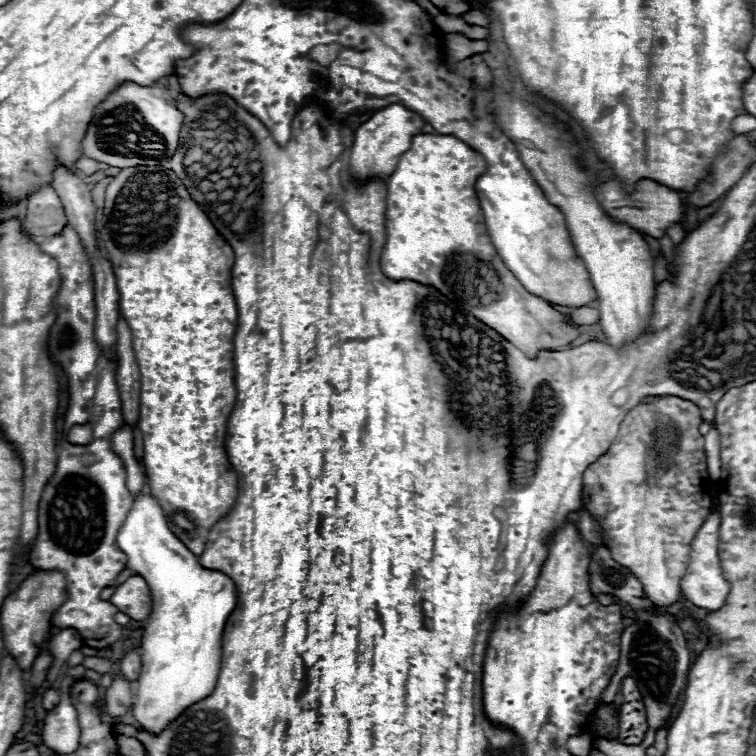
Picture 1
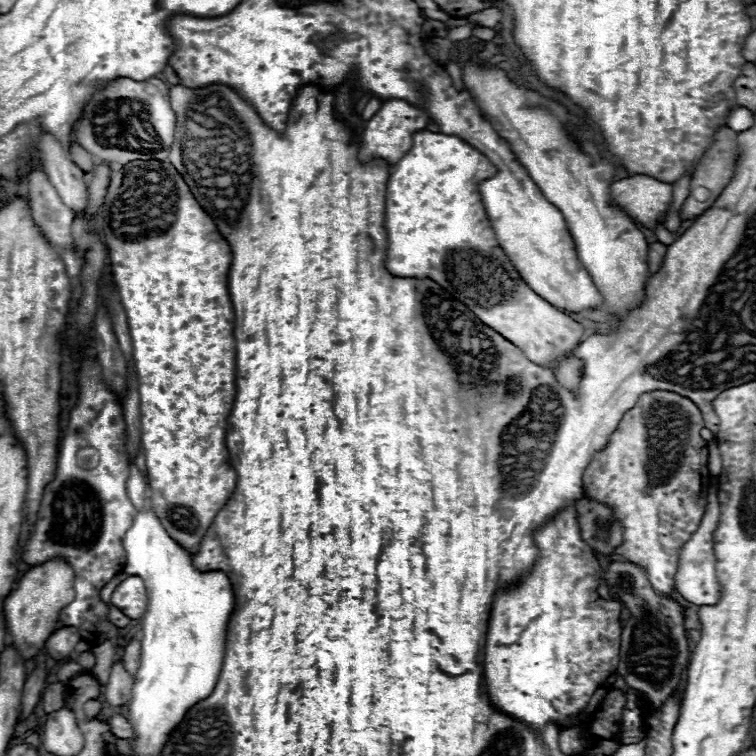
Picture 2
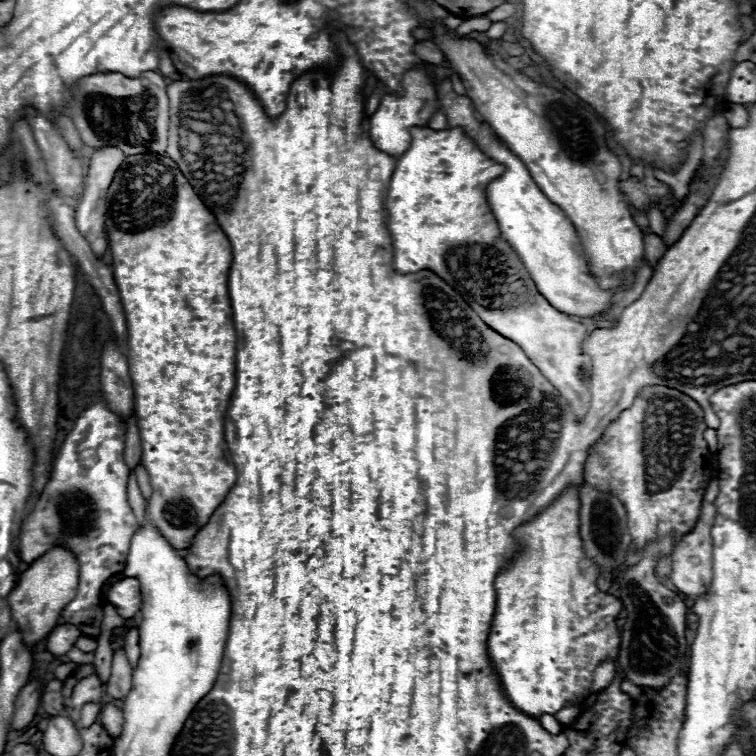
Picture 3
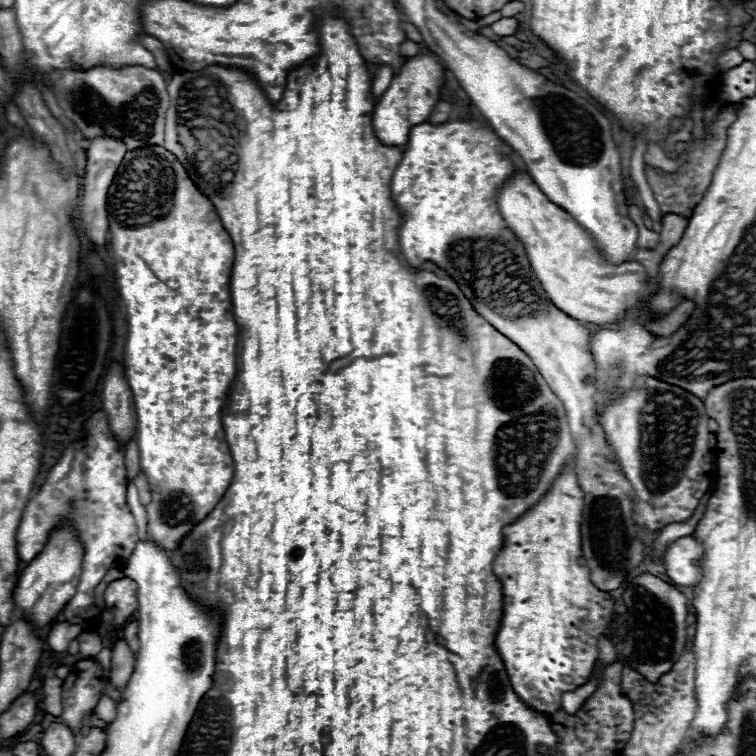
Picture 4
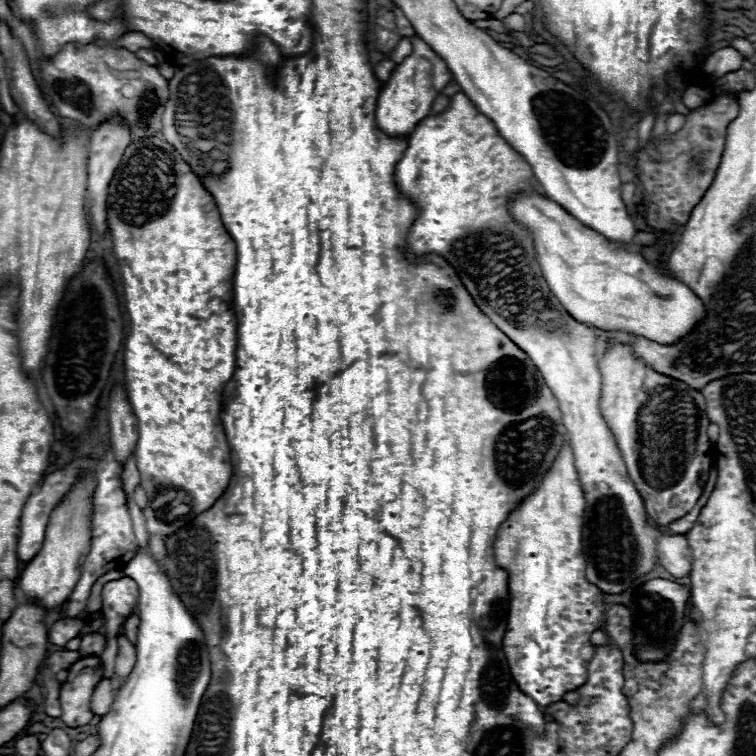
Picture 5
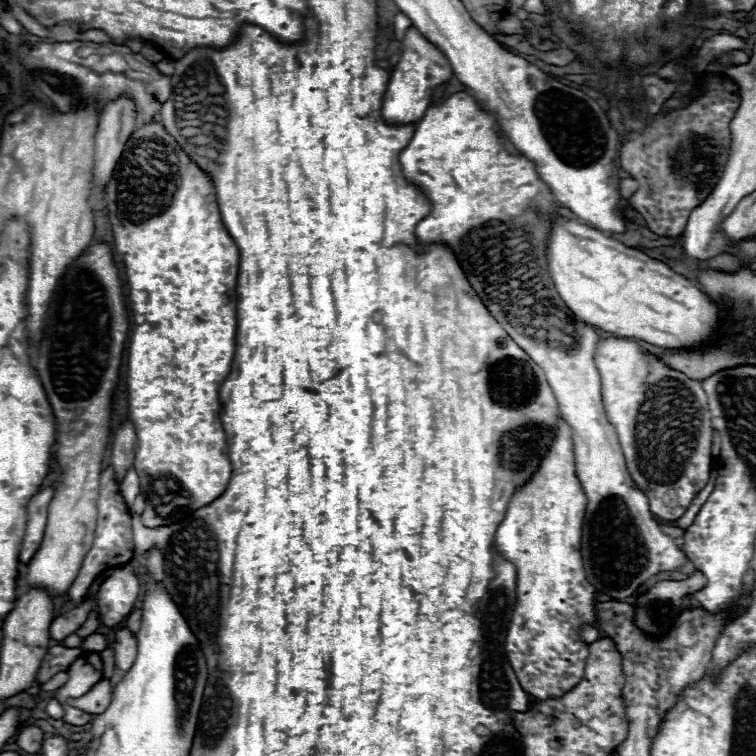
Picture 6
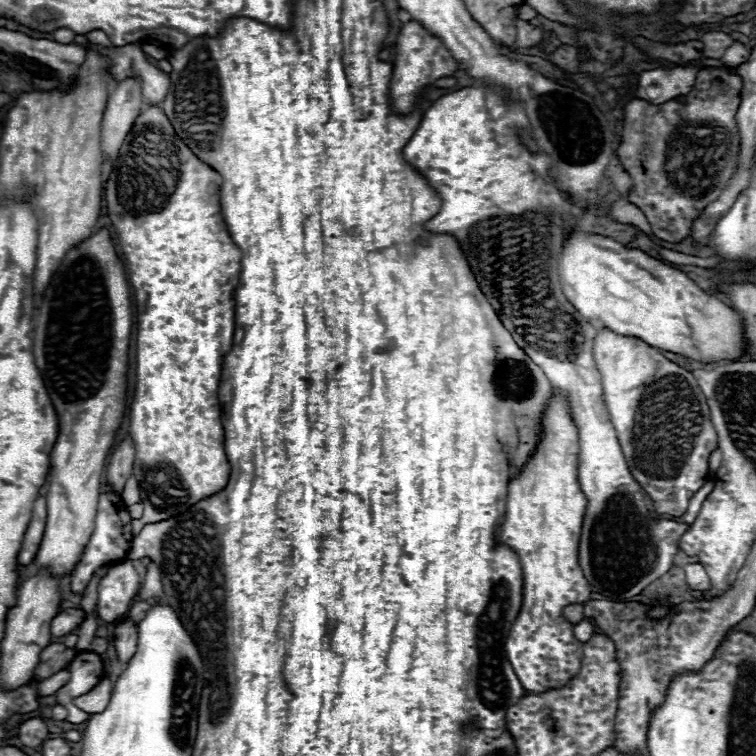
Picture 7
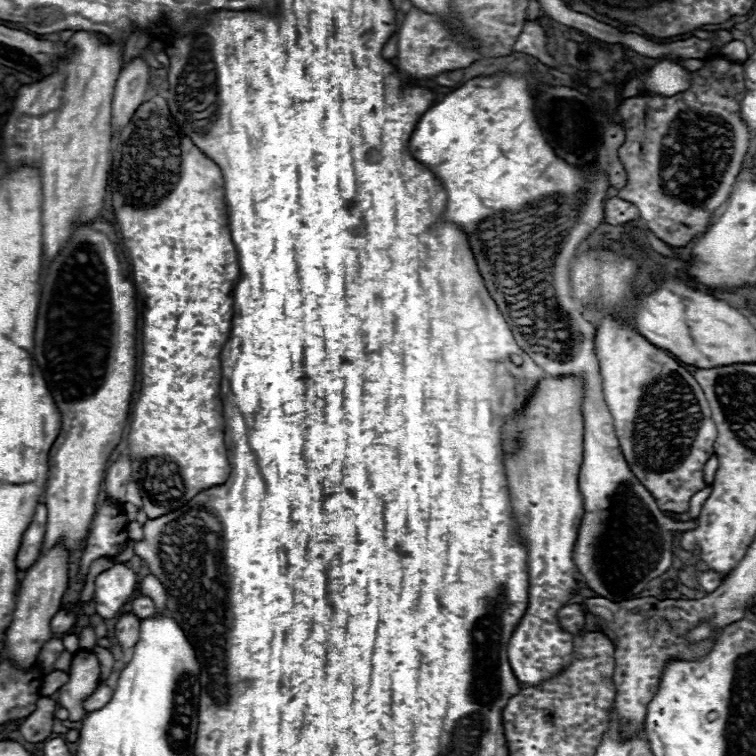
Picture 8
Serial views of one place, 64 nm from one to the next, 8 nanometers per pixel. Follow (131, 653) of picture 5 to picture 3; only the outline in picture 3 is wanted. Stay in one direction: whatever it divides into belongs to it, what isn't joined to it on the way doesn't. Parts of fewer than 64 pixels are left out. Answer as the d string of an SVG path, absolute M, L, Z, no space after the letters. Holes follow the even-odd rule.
M118 648L114 652L114 658L112 658L112 676L106 682L108 696L124 700L128 690L130 690L130 686L132 686L132 672L134 672L134 668L130 666L130 662L126 658L124 648Z

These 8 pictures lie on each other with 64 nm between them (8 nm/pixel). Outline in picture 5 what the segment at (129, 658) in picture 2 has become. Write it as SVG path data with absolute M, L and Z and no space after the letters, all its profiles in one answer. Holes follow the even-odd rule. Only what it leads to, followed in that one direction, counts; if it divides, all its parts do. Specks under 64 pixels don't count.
M132 614L132 618L128 618L128 622L124 622L124 634L128 636L128 640L130 640L132 644L136 644L136 634L138 634L138 622L140 622L138 614Z

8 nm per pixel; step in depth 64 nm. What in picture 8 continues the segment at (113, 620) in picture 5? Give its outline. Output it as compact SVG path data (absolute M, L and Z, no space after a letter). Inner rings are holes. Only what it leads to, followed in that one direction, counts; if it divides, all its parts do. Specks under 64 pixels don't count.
M114 564L112 568L104 570L96 578L96 590L94 590L96 612L102 618L116 616L134 594L134 588L136 588L136 574L128 566Z

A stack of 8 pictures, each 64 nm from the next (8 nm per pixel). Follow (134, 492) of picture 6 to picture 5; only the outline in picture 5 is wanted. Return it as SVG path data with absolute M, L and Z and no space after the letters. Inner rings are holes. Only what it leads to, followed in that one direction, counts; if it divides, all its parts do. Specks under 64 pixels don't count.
M130 456L128 462L126 462L126 466L124 466L124 472L122 472L122 486L124 486L126 496L132 496L134 494L138 482L140 482L140 472L136 468L134 456Z

